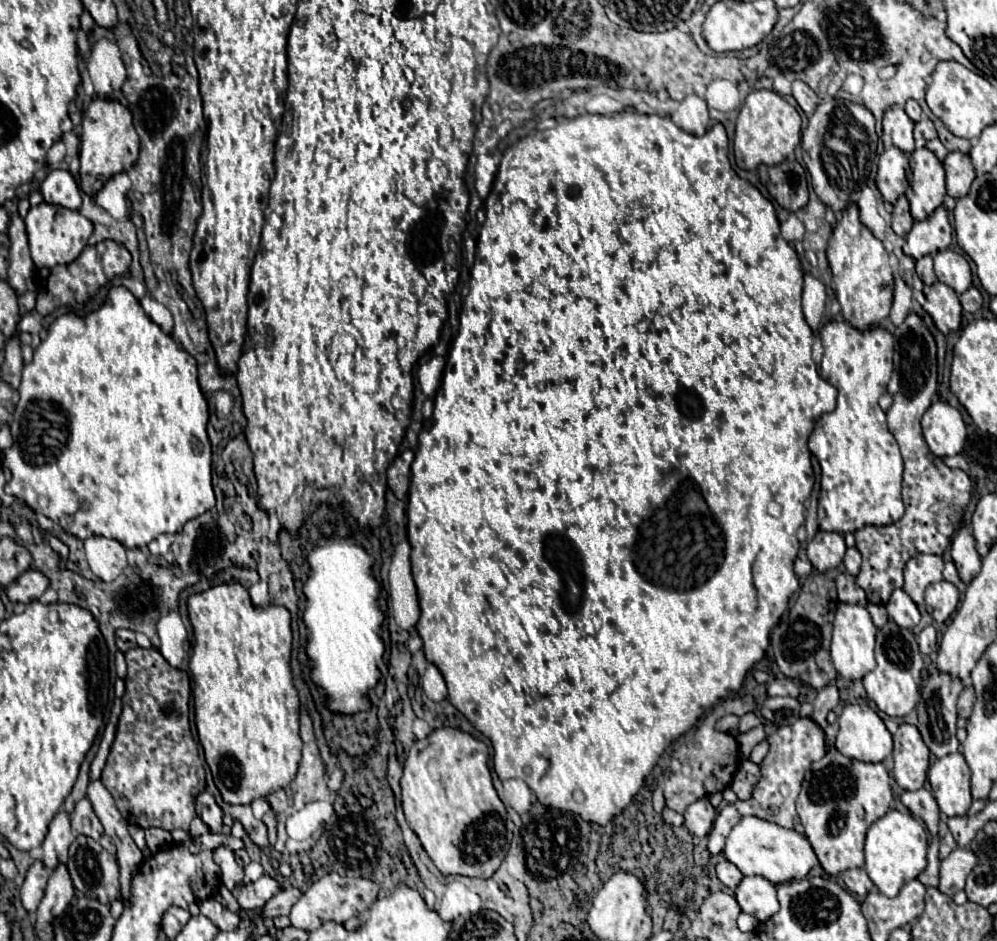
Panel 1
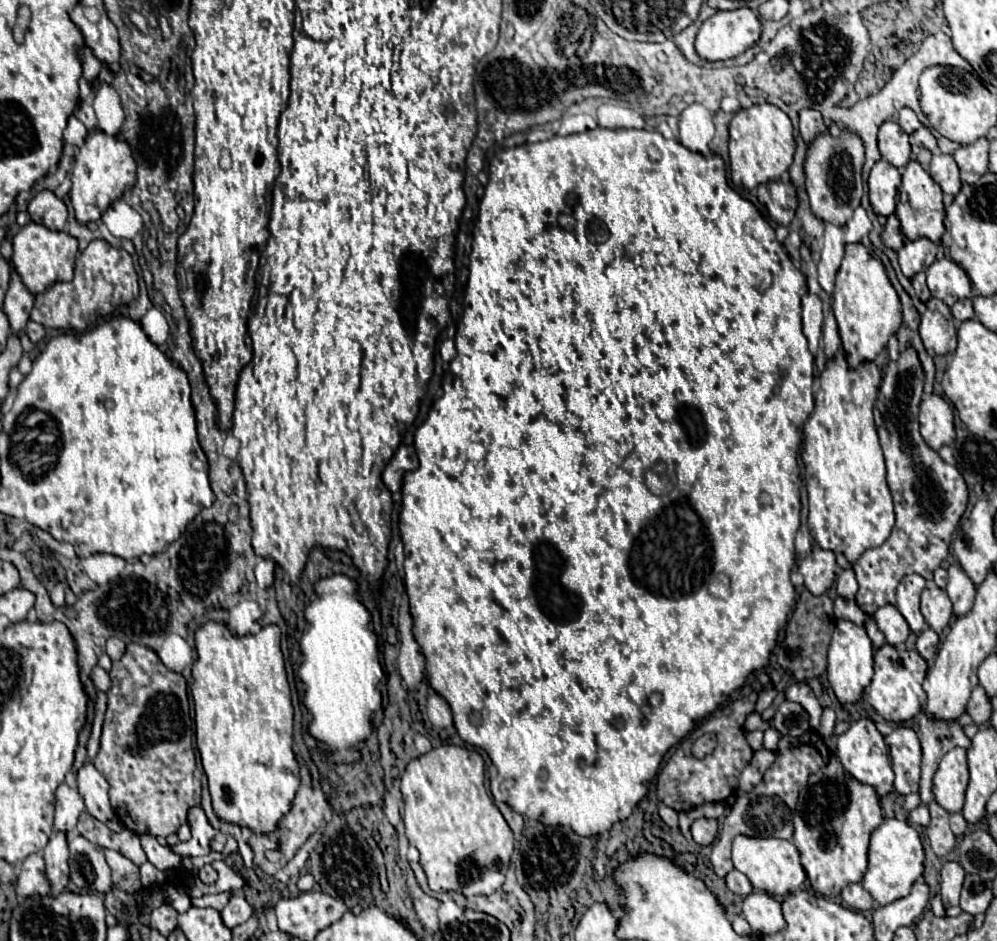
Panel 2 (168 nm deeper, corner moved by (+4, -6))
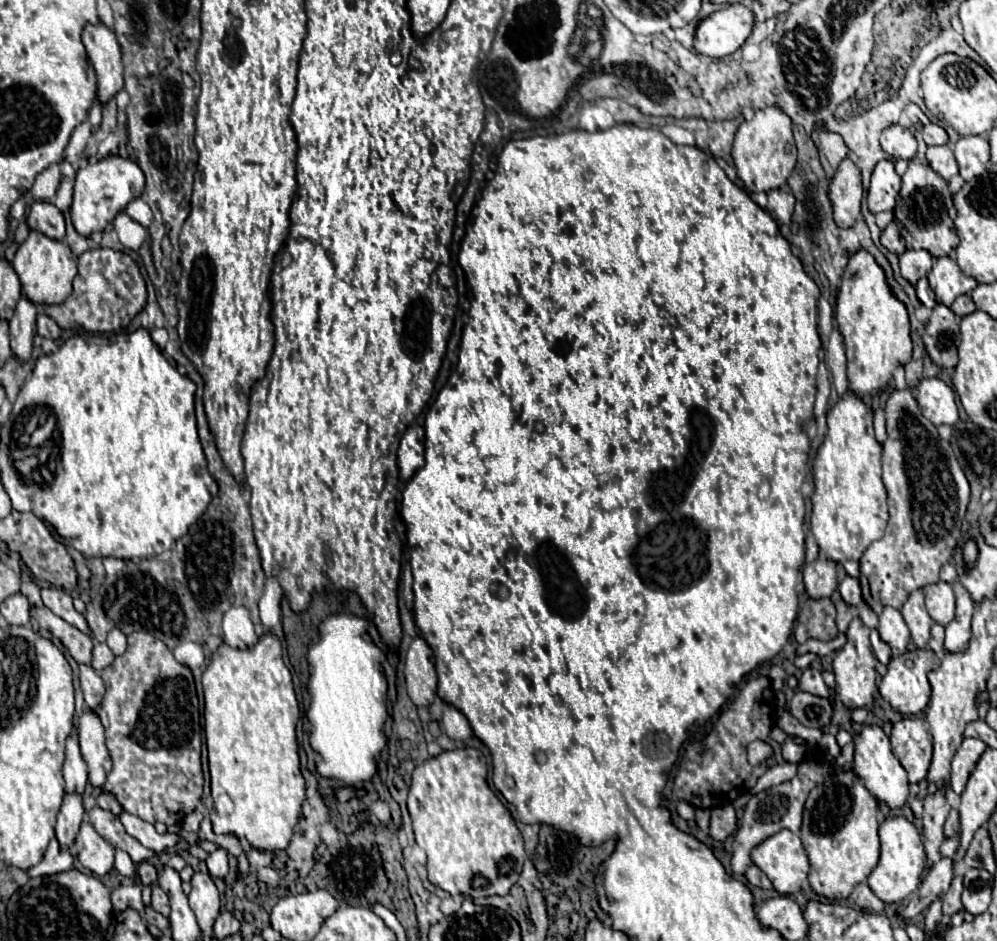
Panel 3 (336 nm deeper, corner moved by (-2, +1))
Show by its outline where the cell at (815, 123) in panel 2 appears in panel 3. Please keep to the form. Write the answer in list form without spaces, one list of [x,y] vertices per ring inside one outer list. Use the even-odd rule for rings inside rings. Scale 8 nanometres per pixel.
[[[816,130],[814,142],[816,142],[816,146],[820,146],[820,160],[822,160],[822,166],[828,174],[828,178],[834,178],[840,162],[850,156],[850,150],[846,148],[840,134],[826,132],[826,130]]]

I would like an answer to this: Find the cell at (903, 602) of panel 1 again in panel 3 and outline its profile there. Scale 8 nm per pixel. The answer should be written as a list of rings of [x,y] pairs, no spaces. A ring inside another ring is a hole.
[[[888,606],[888,610],[882,612],[880,616],[880,624],[878,624],[878,632],[880,638],[894,650],[898,650],[900,654],[906,652],[906,646],[910,642],[910,630],[900,614],[900,610],[892,610]]]

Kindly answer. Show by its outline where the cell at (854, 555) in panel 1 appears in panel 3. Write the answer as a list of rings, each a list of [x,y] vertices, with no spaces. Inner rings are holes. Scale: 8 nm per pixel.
[[[846,576],[840,586],[838,586],[840,594],[842,594],[842,600],[848,604],[848,606],[858,606],[862,602],[862,592],[860,592],[860,582],[856,578],[850,578]]]

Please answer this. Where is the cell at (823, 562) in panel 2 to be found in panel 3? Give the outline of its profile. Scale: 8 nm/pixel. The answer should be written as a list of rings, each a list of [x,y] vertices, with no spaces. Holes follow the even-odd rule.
[[[824,554],[812,562],[804,566],[806,570],[806,594],[810,598],[828,598],[832,596],[832,592],[836,590],[838,582],[836,582],[836,564],[828,558],[824,558]]]

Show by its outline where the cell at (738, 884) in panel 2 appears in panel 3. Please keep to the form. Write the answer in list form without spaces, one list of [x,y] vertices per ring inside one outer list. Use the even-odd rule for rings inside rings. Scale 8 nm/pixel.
[[[750,866],[748,870],[746,870],[746,878],[748,878],[748,882],[752,884],[752,886],[758,886],[758,888],[772,888],[772,882],[766,878],[766,874],[758,868],[758,866]]]

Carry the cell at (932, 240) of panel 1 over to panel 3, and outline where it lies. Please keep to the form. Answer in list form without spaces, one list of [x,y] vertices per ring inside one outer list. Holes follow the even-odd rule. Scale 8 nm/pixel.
[[[906,250],[900,256],[900,274],[902,278],[906,278],[912,286],[928,276],[928,272],[932,270],[932,256],[926,250]]]

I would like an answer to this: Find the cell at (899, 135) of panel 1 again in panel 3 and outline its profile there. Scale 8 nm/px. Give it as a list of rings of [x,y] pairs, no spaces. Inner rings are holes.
[[[898,124],[890,126],[888,130],[882,132],[880,146],[892,158],[910,160],[916,154],[916,138],[914,138],[914,134],[908,128],[902,128]]]

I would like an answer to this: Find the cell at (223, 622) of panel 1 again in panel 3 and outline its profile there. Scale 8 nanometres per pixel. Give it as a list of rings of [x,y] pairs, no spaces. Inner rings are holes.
[[[264,634],[254,648],[234,650],[222,644],[202,676],[204,684],[204,732],[208,746],[210,788],[214,798],[212,832],[246,838],[252,848],[278,852],[290,844],[304,802],[304,778],[298,760],[296,722],[300,718],[292,678],[282,662],[282,646],[274,634]]]

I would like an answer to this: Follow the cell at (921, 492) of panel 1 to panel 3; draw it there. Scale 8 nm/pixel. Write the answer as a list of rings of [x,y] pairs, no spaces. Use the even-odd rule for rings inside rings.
[[[894,390],[890,394],[886,402],[886,430],[888,440],[882,444],[882,482],[888,492],[890,520],[886,534],[880,540],[872,542],[860,558],[860,584],[864,602],[874,610],[880,610],[884,606],[900,610],[910,592],[934,584],[938,580],[940,568],[952,558],[970,500],[970,486],[964,472],[960,470],[960,464],[956,462],[956,456],[952,454],[950,444],[944,442],[936,426],[922,416],[918,402],[910,390]]]

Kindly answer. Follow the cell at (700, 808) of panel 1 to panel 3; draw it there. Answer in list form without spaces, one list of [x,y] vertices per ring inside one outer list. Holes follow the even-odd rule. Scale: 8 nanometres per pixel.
[[[730,804],[726,806],[718,806],[718,808],[712,808],[712,822],[710,822],[710,836],[714,840],[720,840],[724,842],[734,830],[736,830],[736,812]]]

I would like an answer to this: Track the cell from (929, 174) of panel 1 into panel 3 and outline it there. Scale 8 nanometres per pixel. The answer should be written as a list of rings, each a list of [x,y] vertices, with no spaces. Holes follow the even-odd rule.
[[[910,160],[908,170],[902,176],[898,202],[894,206],[894,218],[900,226],[902,238],[912,250],[928,250],[934,258],[940,258],[952,256],[952,252],[958,246],[958,236],[954,230],[956,208],[952,204],[948,182],[940,178],[930,166],[916,164]]]

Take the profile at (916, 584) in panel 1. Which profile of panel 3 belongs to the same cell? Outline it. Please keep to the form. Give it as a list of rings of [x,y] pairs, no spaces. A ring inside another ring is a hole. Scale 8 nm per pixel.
[[[916,590],[916,592],[910,594],[910,598],[906,600],[906,604],[902,608],[902,616],[904,616],[904,622],[910,628],[914,646],[924,648],[928,644],[928,640],[930,640],[930,628],[932,628],[934,622],[926,612],[922,590]]]

